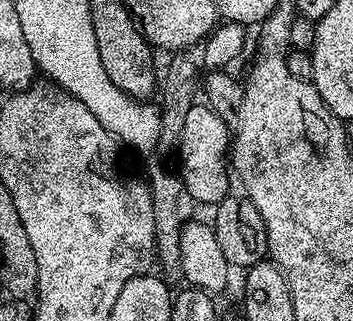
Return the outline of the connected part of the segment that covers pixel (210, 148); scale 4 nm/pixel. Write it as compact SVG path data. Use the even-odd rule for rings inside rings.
M193 105L190 109L190 113L186 117L186 122L182 124L182 137L180 138L180 149L178 152L178 166L180 168L182 181L186 185L186 189L190 193L190 197L197 204L209 203L209 205L215 205L220 203L227 195L229 195L230 187L228 187L228 175L230 179L230 132L226 124L223 123L222 118L218 117L218 114L215 113L214 109L208 107L207 105Z

